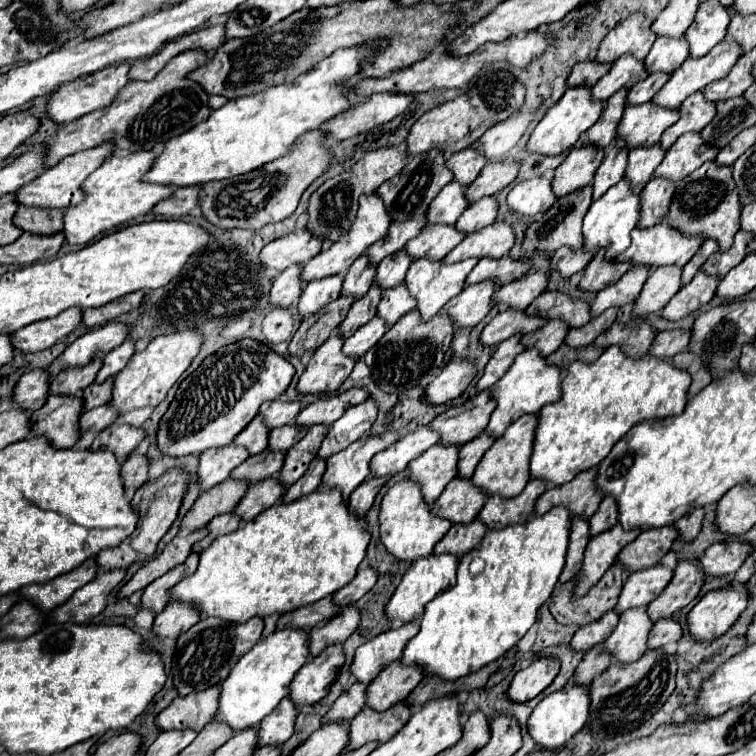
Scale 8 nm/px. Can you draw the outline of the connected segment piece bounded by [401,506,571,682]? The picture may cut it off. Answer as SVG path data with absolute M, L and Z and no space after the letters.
M555 506L543 516L535 516L527 522L513 524L503 530L487 532L483 540L459 560L457 584L451 590L445 590L443 594L439 594L435 600L431 600L425 606L425 614L419 624L419 634L413 636L405 646L401 662L419 666L425 676L439 676L441 680L453 682L477 672L485 664L495 662L507 650L511 650L525 636L525 632L535 624L537 610L545 604L545 600L553 592L553 586L557 584L557 578L565 564L569 524L571 520L569 520L567 508Z

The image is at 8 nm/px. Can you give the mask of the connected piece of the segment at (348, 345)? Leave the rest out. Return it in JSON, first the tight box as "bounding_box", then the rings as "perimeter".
{"bounding_box":[343,316,387,358],"perimeter":[[[375,316],[371,322],[361,326],[355,334],[351,334],[343,342],[343,354],[353,356],[353,358],[361,358],[385,332],[387,332],[387,326],[383,324],[383,320],[379,320]]]}

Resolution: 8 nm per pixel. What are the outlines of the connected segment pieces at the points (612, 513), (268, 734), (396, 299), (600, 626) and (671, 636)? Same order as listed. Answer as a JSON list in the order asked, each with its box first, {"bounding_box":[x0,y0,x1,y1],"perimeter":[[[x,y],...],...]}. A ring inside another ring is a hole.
[{"bounding_box":[589,498,617,536],"perimeter":[[[603,498],[597,512],[589,518],[589,536],[597,536],[617,524],[617,504],[613,498]]]},{"bounding_box":[257,698,297,748],"perimeter":[[[283,698],[279,702],[279,706],[257,728],[257,748],[271,746],[271,744],[279,746],[279,744],[287,742],[293,734],[295,714],[297,714],[297,710],[291,704],[291,700]]]},{"bounding_box":[377,284,415,326],"perimeter":[[[405,284],[385,290],[383,298],[377,306],[377,316],[385,320],[387,326],[393,326],[403,314],[407,314],[409,310],[415,308],[415,300],[409,296]]]},{"bounding_box":[569,610,619,654],"perimeter":[[[611,610],[611,612],[607,612],[607,616],[603,616],[603,618],[597,620],[595,624],[581,626],[581,628],[575,632],[575,636],[573,636],[571,644],[569,644],[571,650],[575,650],[575,652],[583,652],[583,654],[585,654],[585,652],[591,650],[595,644],[605,642],[607,636],[611,634],[611,630],[615,628],[617,620],[619,620],[617,612]]]},{"bounding_box":[647,618,681,650],"perimeter":[[[669,618],[669,620],[659,620],[653,624],[649,638],[647,638],[647,648],[649,650],[657,650],[663,648],[665,644],[669,644],[671,640],[679,640],[681,638],[681,626]]]}]

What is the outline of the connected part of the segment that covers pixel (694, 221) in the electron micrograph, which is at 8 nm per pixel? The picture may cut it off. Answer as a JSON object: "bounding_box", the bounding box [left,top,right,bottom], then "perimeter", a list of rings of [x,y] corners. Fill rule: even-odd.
{"bounding_box":[667,162,739,250],"perimeter":[[[707,162],[675,184],[675,196],[669,206],[667,224],[685,236],[699,234],[703,240],[715,240],[721,250],[729,250],[733,236],[739,230],[739,212],[739,194],[731,178],[731,168]]]}

